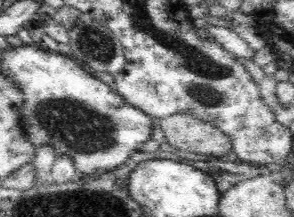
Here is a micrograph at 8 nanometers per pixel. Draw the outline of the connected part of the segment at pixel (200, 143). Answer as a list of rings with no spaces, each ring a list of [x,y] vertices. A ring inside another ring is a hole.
[[[172,114],[159,119],[167,144],[187,156],[217,156],[234,150],[231,139],[214,124],[193,115]]]

